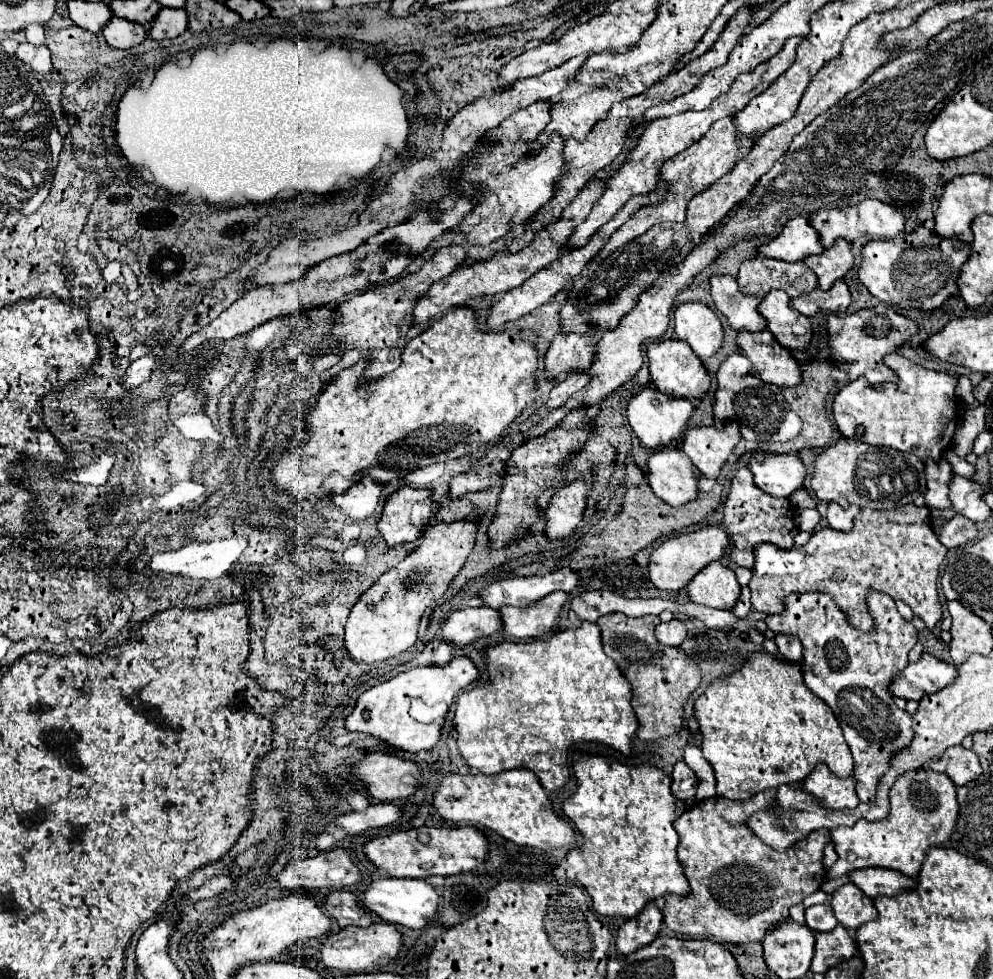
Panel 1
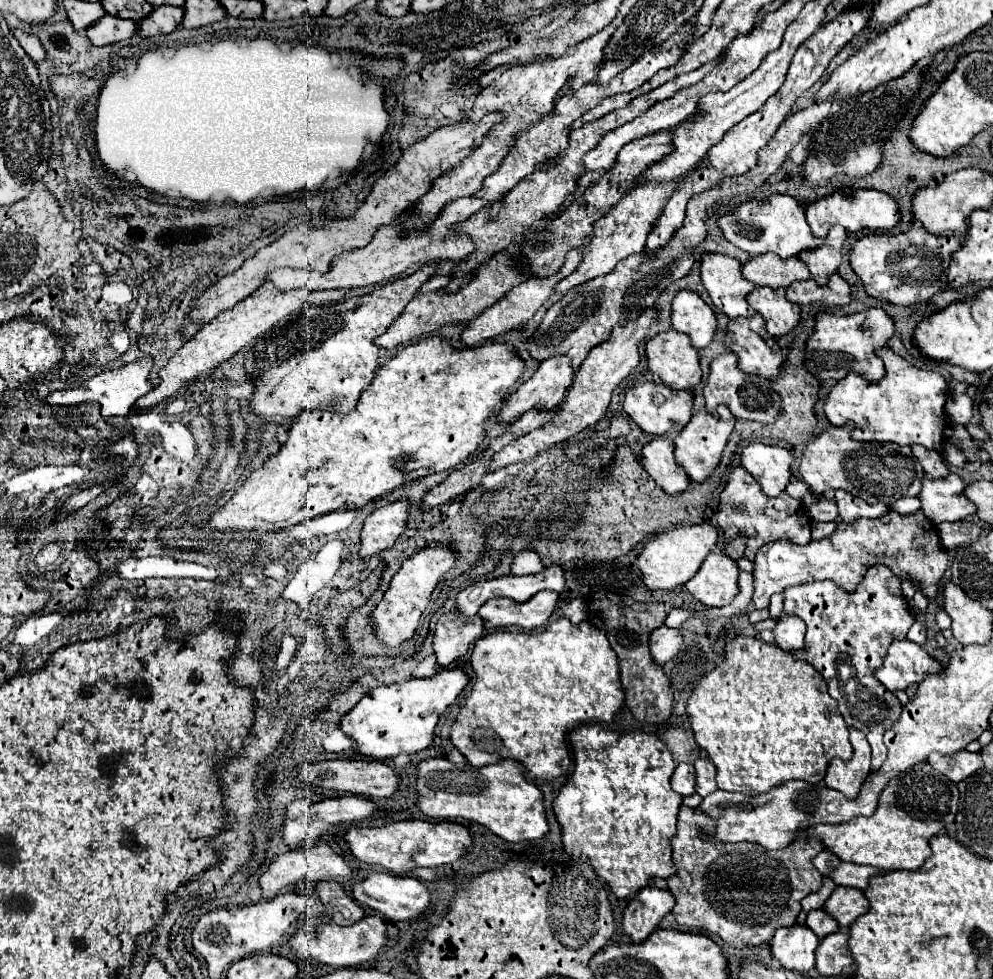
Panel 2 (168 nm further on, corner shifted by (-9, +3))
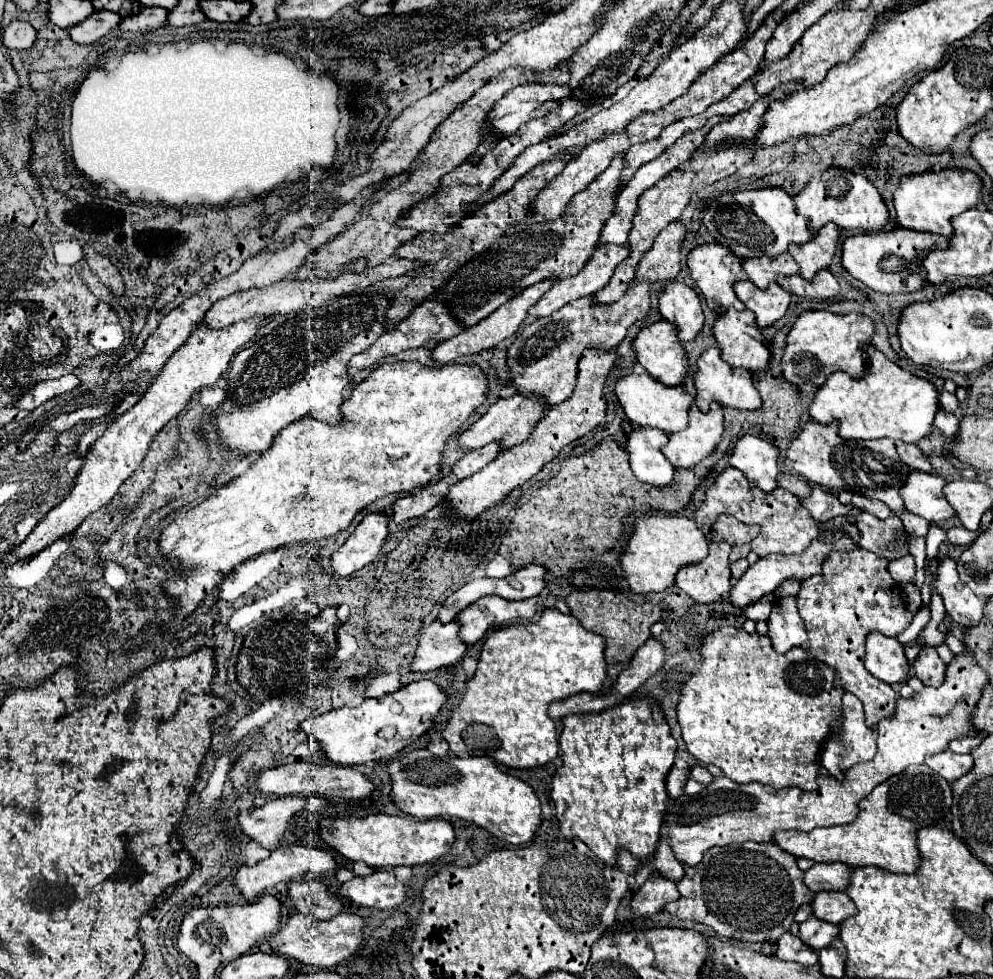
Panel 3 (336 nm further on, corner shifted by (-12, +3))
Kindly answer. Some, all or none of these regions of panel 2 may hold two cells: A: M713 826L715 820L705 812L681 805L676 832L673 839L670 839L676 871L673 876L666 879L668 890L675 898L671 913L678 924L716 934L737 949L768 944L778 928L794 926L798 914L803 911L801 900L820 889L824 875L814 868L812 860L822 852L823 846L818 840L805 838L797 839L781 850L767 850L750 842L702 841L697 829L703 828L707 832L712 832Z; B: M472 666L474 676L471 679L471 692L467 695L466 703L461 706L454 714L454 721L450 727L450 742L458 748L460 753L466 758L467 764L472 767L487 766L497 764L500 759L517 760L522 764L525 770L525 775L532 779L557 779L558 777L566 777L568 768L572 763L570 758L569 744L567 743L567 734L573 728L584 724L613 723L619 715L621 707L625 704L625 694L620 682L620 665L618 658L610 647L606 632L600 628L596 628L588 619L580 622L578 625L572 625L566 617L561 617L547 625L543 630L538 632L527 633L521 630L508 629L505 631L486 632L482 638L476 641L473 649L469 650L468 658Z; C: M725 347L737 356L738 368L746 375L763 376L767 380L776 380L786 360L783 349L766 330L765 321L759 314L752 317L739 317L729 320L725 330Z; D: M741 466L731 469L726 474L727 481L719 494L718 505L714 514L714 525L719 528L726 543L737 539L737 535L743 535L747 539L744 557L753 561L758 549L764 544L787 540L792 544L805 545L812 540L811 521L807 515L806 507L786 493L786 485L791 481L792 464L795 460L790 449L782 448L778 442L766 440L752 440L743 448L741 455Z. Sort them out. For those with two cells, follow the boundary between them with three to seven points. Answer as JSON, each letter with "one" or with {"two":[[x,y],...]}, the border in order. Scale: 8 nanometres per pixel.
{"A":"one","B":"one","C":"one","D":{"two":[[740,466],[748,472],[766,494],[775,496],[784,491]]}}

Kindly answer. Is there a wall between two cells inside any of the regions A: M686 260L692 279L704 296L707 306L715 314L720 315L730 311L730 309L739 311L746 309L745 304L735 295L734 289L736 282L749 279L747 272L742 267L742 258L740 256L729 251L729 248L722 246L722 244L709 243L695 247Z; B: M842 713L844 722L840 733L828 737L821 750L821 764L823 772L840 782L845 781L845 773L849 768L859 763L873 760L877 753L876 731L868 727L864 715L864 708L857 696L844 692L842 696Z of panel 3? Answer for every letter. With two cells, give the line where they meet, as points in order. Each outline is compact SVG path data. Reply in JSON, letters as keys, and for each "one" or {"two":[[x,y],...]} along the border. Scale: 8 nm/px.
{"A":"one","B":"one"}

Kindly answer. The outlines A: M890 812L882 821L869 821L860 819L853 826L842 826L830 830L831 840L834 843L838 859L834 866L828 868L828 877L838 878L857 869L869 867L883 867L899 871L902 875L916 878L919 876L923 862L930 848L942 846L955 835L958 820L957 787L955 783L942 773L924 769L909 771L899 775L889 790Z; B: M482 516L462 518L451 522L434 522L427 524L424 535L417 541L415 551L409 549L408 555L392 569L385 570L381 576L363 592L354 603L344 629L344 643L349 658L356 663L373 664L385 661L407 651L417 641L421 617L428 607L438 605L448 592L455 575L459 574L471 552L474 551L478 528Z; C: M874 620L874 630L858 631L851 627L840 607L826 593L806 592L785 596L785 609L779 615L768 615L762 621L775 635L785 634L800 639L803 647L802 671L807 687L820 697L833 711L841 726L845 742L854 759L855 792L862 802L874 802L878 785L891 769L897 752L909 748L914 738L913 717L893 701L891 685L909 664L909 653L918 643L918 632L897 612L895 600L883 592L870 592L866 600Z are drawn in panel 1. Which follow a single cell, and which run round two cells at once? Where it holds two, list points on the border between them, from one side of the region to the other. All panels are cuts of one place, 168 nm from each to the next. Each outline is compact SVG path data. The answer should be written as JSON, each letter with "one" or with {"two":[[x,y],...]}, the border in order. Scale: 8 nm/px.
{"A":"one","B":"one","C":"one"}

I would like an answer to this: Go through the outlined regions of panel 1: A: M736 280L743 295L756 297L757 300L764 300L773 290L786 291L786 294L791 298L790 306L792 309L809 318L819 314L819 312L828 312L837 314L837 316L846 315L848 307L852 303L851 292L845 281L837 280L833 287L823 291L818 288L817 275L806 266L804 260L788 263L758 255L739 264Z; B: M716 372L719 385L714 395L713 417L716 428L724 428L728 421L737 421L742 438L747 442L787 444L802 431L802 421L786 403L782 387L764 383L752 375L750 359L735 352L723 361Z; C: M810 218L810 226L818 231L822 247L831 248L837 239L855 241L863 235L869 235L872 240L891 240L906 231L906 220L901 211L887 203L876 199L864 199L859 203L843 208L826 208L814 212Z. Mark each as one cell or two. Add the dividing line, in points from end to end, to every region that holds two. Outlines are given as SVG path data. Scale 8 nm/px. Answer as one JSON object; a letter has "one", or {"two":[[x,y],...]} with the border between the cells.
{"A":{"two":[[818,288],[813,288],[805,294],[791,298]]},"B":"one","C":"one"}

